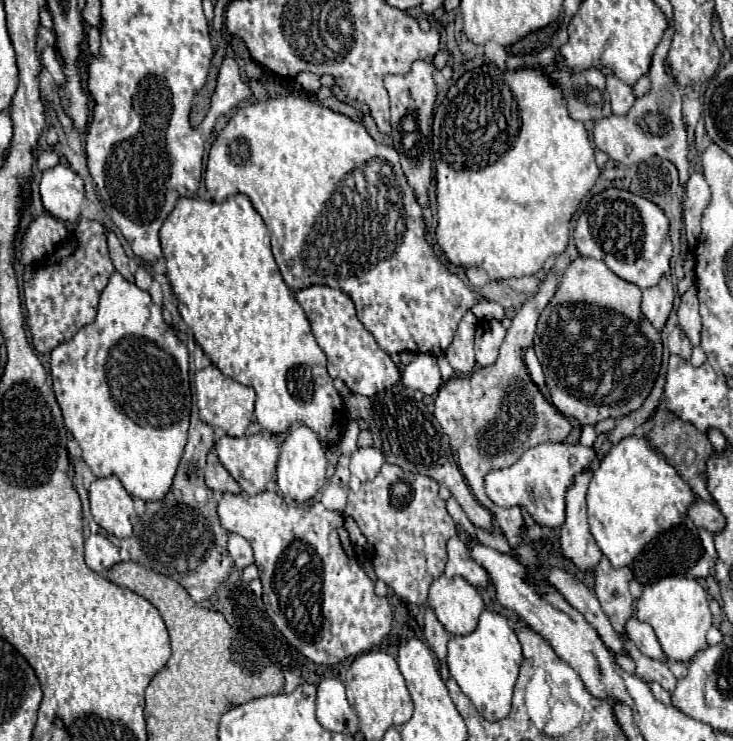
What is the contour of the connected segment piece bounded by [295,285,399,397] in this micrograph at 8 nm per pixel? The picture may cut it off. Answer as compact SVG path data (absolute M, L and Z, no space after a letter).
M313 285L295 293L299 305L305 309L307 319L311 323L311 331L327 355L329 375L345 381L345 385L359 395L375 395L383 389L393 387L399 381L399 369L391 361L391 357L379 349L373 335L363 327L363 323L355 315L353 301L339 289L331 289L327 285Z

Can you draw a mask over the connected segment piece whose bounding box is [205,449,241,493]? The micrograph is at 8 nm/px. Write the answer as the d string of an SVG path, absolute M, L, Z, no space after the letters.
M215 449L209 451L207 455L207 467L205 467L205 481L211 489L217 489L221 493L239 493L241 487L239 483L231 477L231 473L223 467L223 463L219 461Z

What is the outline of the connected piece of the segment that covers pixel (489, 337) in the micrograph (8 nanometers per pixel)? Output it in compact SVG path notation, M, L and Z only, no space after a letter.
M499 321L479 323L477 335L475 335L477 363L483 365L483 367L493 365L497 355L499 355L499 347L501 347L503 339L505 339L505 329L501 327Z

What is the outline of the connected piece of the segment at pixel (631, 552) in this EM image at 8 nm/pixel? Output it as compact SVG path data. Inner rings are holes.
M629 435L611 447L593 473L587 491L589 527L611 565L625 567L633 563L653 535L681 525L687 517L687 509L697 499L677 469L669 465L665 455L661 455L647 437Z

